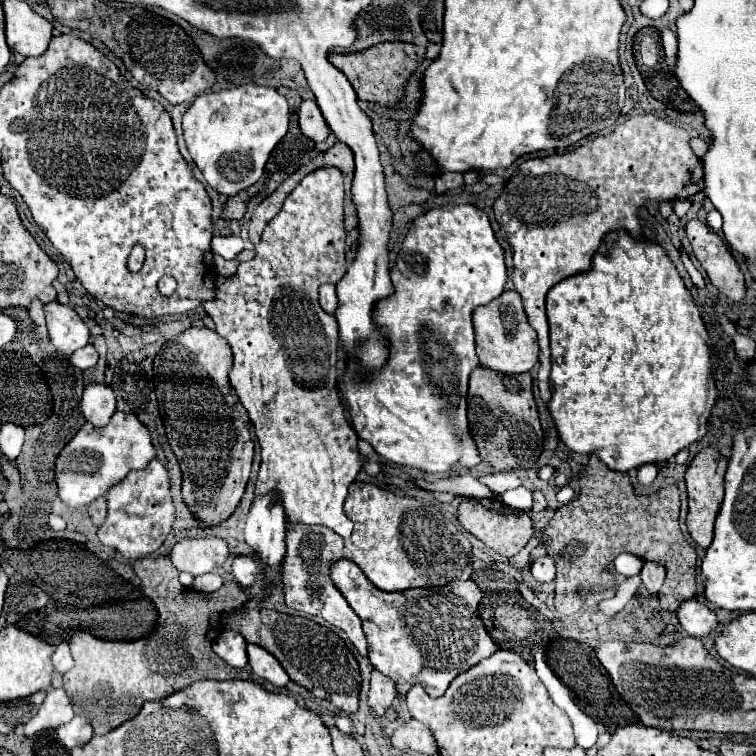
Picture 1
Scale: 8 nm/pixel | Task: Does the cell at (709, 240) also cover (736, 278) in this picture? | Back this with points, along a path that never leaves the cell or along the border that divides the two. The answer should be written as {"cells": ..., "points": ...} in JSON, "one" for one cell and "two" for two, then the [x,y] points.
{"cells":"one","points":[[711,237]]}

